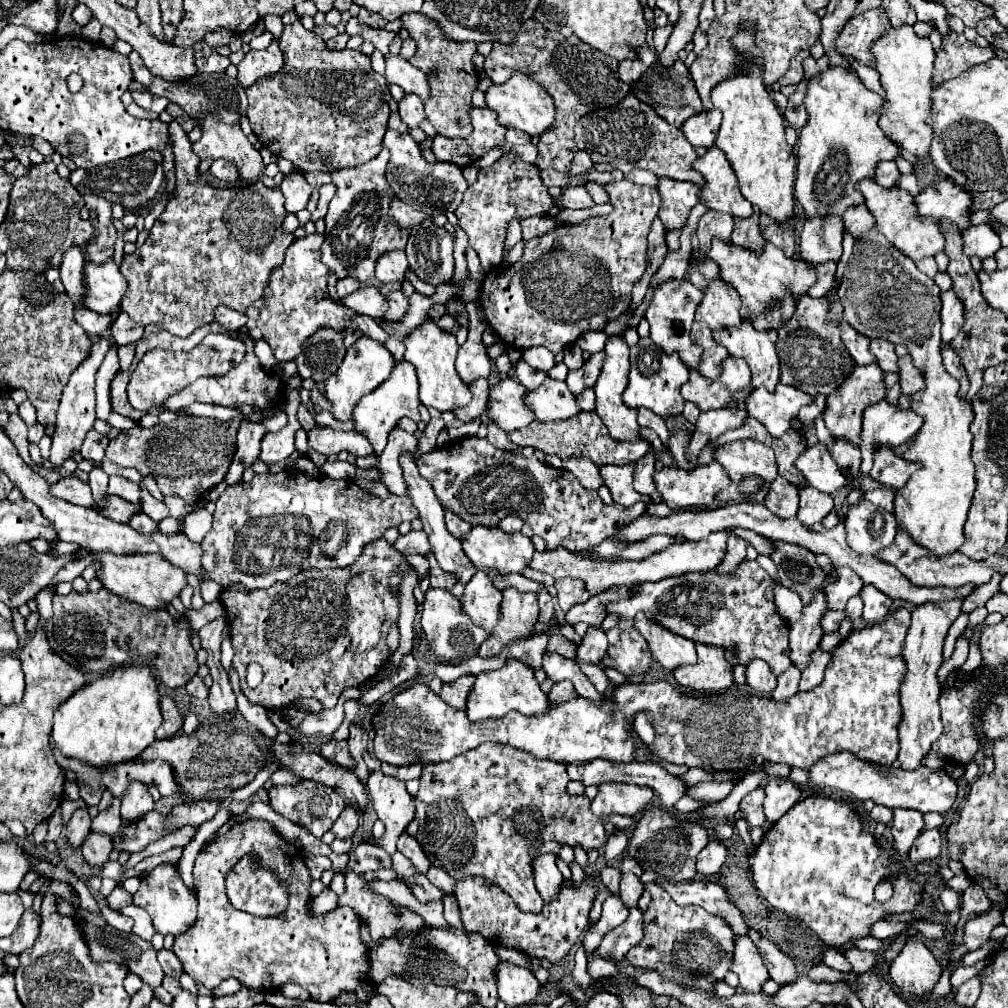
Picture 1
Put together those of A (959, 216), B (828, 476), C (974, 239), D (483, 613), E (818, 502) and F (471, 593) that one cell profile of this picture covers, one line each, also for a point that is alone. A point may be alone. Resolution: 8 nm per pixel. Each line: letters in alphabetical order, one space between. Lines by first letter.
A
B
C
D F
E

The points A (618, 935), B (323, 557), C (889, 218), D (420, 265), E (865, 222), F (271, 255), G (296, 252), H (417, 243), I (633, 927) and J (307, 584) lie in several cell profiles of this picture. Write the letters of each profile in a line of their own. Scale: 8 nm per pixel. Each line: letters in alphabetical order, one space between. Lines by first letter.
A I
B
C
D H
E
F
G
J

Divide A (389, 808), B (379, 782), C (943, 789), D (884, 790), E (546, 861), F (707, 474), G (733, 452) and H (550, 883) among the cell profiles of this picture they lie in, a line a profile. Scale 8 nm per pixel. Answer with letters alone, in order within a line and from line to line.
A B
C D
E H
F
G

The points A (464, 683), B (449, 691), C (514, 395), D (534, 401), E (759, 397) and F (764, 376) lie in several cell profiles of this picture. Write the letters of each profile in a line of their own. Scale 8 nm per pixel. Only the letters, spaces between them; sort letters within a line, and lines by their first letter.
A B
C
D
E
F

